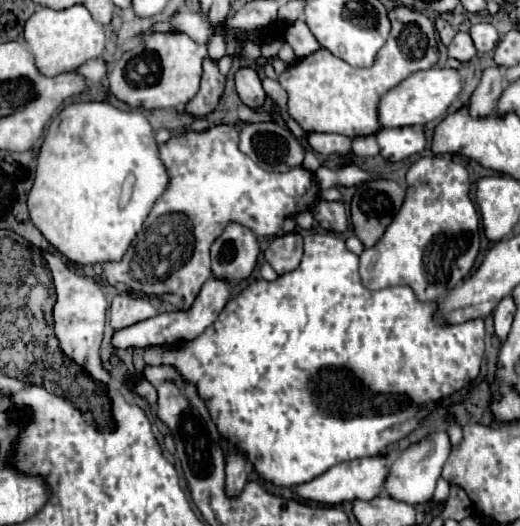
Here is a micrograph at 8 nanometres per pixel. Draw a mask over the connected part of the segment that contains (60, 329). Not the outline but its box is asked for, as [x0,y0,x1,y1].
[43,252,111,385]

